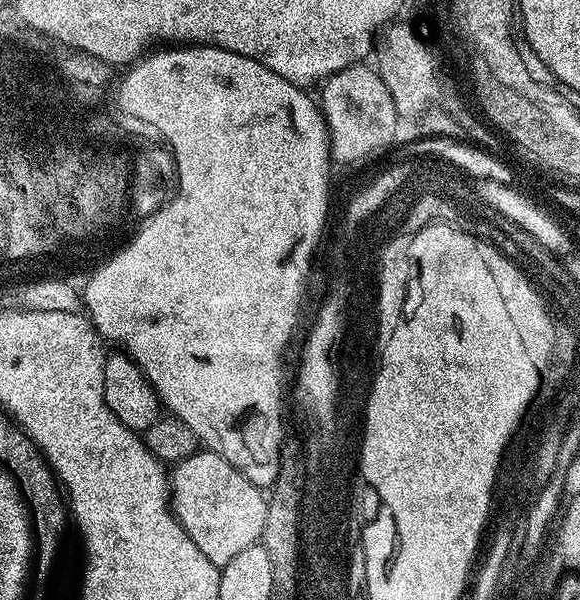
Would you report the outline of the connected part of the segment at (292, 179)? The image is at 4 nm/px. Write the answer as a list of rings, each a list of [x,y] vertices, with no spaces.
[[[200,45],[153,49],[126,71],[129,72],[117,83],[117,103],[130,120],[143,117],[143,121],[157,123],[157,127],[164,129],[165,135],[173,138],[173,147],[177,147],[181,159],[181,199],[177,199],[173,207],[161,211],[161,215],[157,215],[157,219],[153,219],[153,223],[141,231],[141,239],[137,239],[137,243],[133,243],[125,255],[118,257],[117,263],[109,263],[109,267],[101,271],[101,276],[94,279],[91,288],[93,316],[88,320],[106,344],[118,343],[116,346],[131,356],[138,369],[149,379],[149,384],[156,389],[162,404],[185,422],[208,450],[223,456],[235,470],[247,477],[247,481],[267,481],[274,468],[277,442],[277,350],[285,340],[288,326],[293,324],[293,310],[303,273],[303,255],[308,252],[315,237],[317,219],[325,214],[325,190],[331,186],[329,127],[314,96],[312,99],[302,88],[279,77],[279,73],[271,73],[267,65],[259,65],[259,61],[251,61],[251,57],[243,57],[227,49]]]

